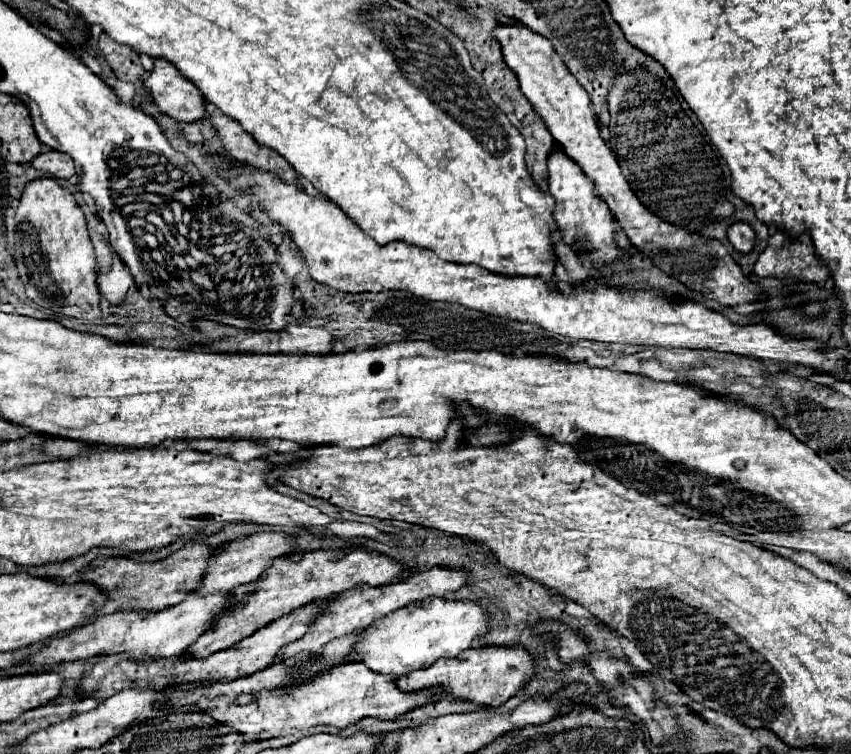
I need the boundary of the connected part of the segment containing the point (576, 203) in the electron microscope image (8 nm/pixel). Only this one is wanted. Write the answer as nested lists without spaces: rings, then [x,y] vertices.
[[[554,145],[550,155],[548,155],[548,185],[550,193],[556,201],[554,209],[554,219],[558,223],[562,239],[572,245],[576,251],[588,251],[592,253],[592,263],[594,265],[604,265],[610,263],[620,255],[616,251],[616,241],[614,241],[614,217],[608,209],[608,205],[596,195],[592,179],[584,175],[584,171],[572,161],[570,157],[564,155],[562,147]]]

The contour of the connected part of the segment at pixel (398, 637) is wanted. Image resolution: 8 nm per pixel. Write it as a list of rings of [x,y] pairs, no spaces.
[[[426,597],[390,613],[360,633],[360,641],[348,655],[348,661],[364,661],[378,673],[406,675],[414,669],[428,667],[442,657],[458,657],[462,651],[480,645],[480,637],[488,633],[492,615],[476,601],[448,601],[442,597]]]

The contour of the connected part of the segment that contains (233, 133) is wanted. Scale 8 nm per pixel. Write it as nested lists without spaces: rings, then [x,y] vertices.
[[[218,109],[210,115],[210,121],[218,133],[218,137],[222,139],[224,151],[240,161],[240,163],[248,163],[254,165],[258,169],[268,169],[276,175],[280,175],[286,183],[298,183],[296,171],[284,161],[284,157],[280,157],[274,149],[268,149],[264,145],[260,145],[250,133],[246,133],[238,121],[224,117],[224,113],[220,113]]]

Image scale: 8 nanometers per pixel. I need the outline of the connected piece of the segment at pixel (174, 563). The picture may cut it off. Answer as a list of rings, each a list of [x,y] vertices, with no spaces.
[[[188,541],[166,559],[152,561],[152,563],[142,563],[130,557],[98,557],[88,565],[88,571],[80,575],[80,581],[92,583],[104,589],[108,597],[116,601],[120,611],[124,609],[160,611],[164,607],[180,603],[184,599],[184,593],[196,591],[200,587],[200,581],[204,581],[204,569],[216,553],[218,551],[206,543]]]

